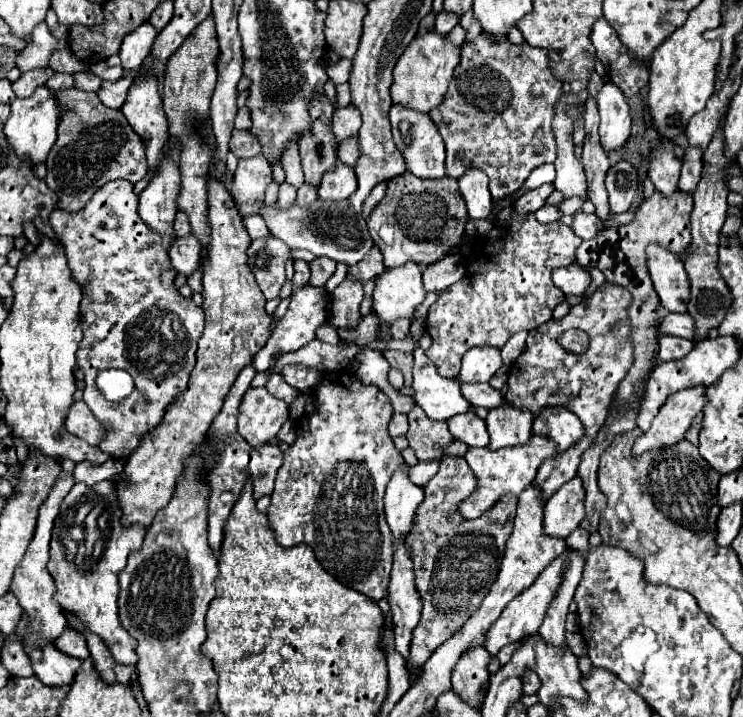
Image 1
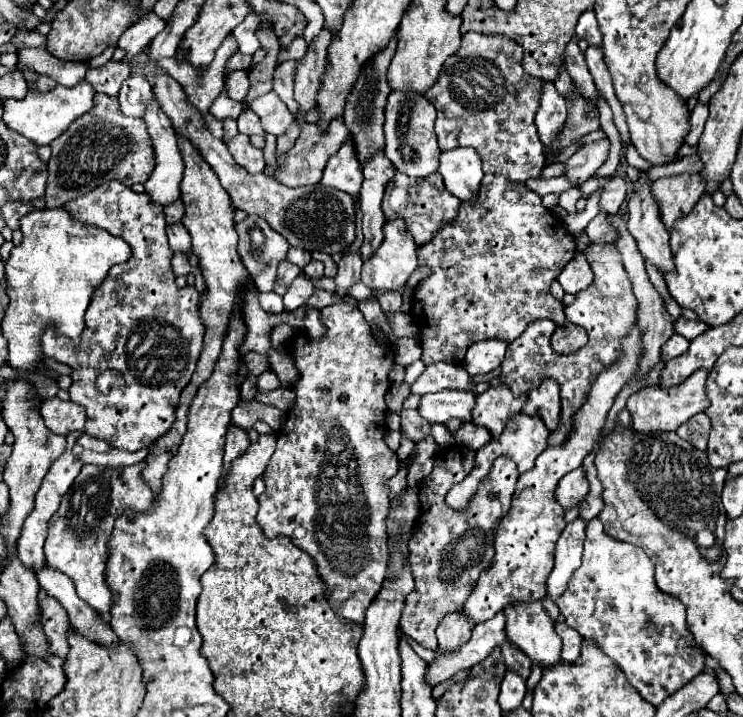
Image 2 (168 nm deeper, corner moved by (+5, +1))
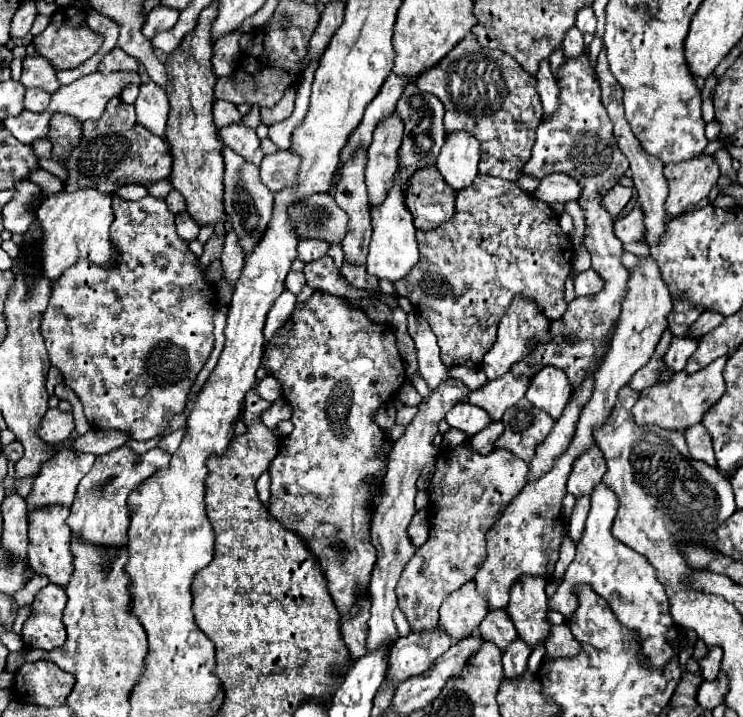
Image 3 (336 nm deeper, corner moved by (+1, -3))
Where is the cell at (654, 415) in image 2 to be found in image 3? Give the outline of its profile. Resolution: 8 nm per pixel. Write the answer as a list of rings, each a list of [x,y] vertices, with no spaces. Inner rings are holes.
[[[721,357],[707,365],[705,369],[689,375],[685,371],[679,371],[671,377],[671,381],[647,387],[639,393],[637,403],[633,405],[633,419],[637,425],[659,425],[669,431],[685,431],[687,427],[701,423],[705,411],[721,399],[725,393],[725,381],[723,381],[723,367],[727,357]]]

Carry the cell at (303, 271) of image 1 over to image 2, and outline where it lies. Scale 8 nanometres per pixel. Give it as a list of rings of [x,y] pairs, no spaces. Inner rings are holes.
[[[291,247],[289,253],[287,253],[287,261],[299,265],[299,267],[305,267],[309,261],[311,261],[311,253],[305,251],[305,249],[297,249],[297,247]]]

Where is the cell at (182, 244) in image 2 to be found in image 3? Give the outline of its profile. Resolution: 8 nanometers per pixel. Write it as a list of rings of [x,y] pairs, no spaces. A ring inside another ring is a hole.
[[[183,213],[181,217],[177,217],[177,219],[175,219],[175,227],[177,227],[179,239],[183,239],[183,241],[187,241],[187,243],[195,241],[197,235],[199,235],[199,225],[189,217],[189,213]]]

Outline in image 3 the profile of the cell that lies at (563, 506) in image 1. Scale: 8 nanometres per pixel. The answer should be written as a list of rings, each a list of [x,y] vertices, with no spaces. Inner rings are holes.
[[[593,445],[589,453],[583,453],[575,463],[573,463],[573,473],[567,479],[567,491],[573,497],[583,497],[591,495],[593,489],[601,483],[601,477],[605,473],[605,459],[601,449]]]

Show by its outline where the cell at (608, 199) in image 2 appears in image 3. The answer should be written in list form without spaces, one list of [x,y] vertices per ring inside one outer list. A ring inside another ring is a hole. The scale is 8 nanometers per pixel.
[[[615,185],[601,201],[601,205],[605,207],[605,211],[611,215],[611,217],[617,217],[621,213],[621,209],[627,205],[627,201],[631,199],[631,189],[629,187],[623,187],[623,185]]]

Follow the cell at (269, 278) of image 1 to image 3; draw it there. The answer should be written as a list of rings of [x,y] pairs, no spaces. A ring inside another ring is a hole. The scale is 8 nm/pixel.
[[[223,145],[223,157],[225,157],[225,211],[239,237],[241,249],[247,255],[257,247],[257,243],[263,239],[269,227],[269,221],[273,217],[273,193],[265,189],[259,177],[259,167],[249,165],[239,153],[235,153],[227,145]]]

